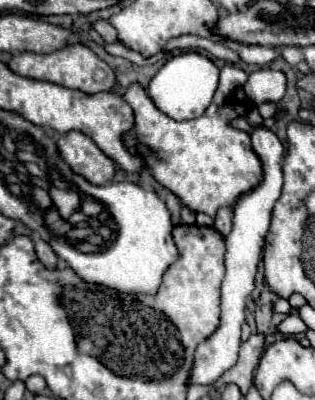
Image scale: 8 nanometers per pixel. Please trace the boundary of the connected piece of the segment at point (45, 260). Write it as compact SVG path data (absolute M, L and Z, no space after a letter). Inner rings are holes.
M41 238L35 240L35 252L37 252L37 258L41 260L41 264L47 268L47 270L55 270L57 268L57 256L55 252L51 250L51 246L47 242L43 242Z

